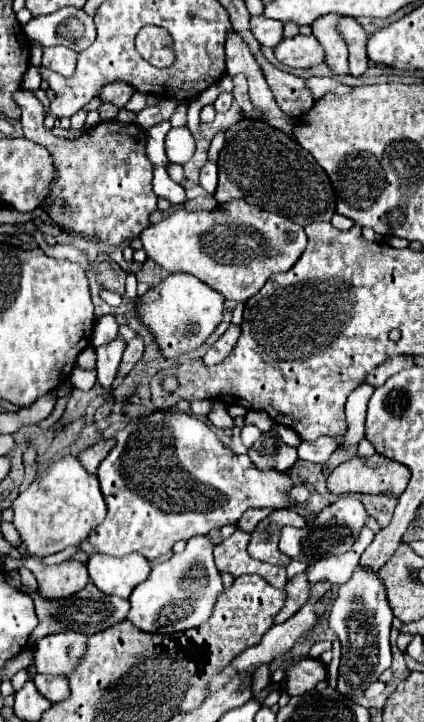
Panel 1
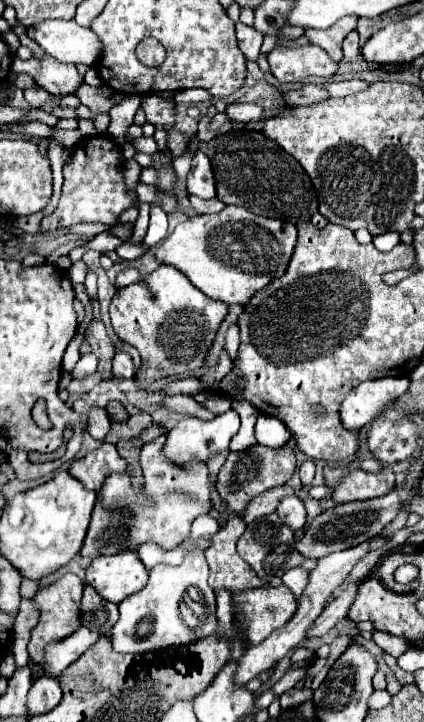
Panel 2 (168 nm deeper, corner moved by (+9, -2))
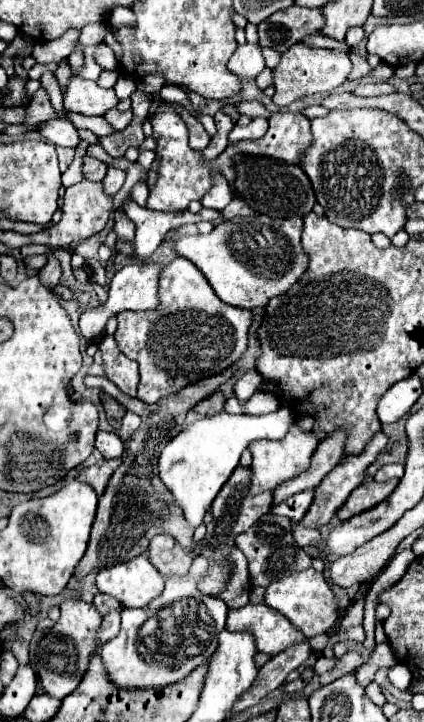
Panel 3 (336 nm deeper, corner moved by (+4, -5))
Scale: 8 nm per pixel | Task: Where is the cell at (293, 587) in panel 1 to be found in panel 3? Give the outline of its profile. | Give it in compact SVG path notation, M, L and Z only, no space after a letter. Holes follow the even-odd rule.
M248 603L244 607L230 609L226 629L238 633L240 631L252 633L256 649L268 655L276 655L304 639L302 631L298 631L294 623L290 623L282 613L270 609L264 603L260 605Z

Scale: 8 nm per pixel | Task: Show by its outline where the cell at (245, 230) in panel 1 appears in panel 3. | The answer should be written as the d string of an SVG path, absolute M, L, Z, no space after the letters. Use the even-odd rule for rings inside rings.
M268 215L236 217L216 225L208 235L182 235L172 249L194 263L208 279L214 293L228 305L254 309L286 293L304 273L308 259L300 245L302 217L270 219Z

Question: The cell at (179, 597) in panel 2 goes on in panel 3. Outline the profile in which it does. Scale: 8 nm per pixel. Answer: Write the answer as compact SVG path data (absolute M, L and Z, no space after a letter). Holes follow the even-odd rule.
M208 559L194 561L186 575L166 577L164 591L154 601L150 601L146 607L122 611L122 629L120 629L118 637L114 637L110 643L106 643L100 649L100 655L104 659L104 667L110 675L110 679L114 679L114 683L118 683L118 687L138 689L138 687L170 685L170 683L182 679L198 663L206 661L216 651L218 635L226 627L228 605L222 603L222 599L212 597L212 595L204 595L198 589L198 579L204 579L206 575L208 575ZM152 615L160 617L162 637L158 637L156 647L166 657L152 657L152 653L150 655L140 653L138 629Z

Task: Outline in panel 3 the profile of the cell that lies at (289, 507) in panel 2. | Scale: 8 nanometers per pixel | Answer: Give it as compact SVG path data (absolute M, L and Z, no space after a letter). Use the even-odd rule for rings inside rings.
M292 523L292 535L300 547L314 547L320 541L320 531L304 527L302 523Z

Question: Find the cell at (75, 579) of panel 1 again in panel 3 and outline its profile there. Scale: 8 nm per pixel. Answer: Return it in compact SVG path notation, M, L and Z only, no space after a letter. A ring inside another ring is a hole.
M66 599L60 605L60 619L54 623L54 627L46 633L42 633L42 637L32 637L30 643L30 665L34 667L40 685L46 693L50 693L52 697L64 699L66 695L70 695L80 679L82 673L86 673L88 667L88 655L92 651L96 651L96 643L94 643L94 635L102 623L102 617L98 615L96 607L92 603L86 603L82 599Z

